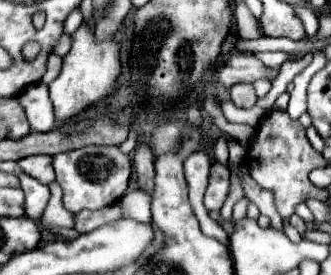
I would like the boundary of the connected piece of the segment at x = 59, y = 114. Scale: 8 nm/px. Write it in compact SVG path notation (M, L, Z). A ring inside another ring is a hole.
M84 21L82 27L76 33L72 33L72 49L64 57L60 75L48 85L58 123L64 123L66 119L70 119L76 113L80 113L82 109L86 109L88 105L104 99L114 89L116 77L120 73L120 59L118 59L120 47L118 45L120 43L114 37L98 41L94 37L94 31L88 25L88 21Z

